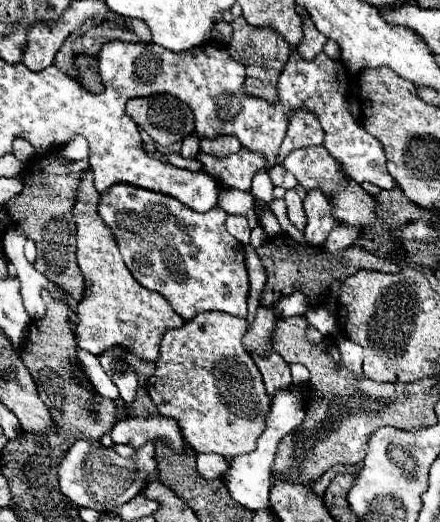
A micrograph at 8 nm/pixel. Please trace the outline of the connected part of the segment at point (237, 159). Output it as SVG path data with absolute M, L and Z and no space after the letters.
M245 147L239 153L221 159L199 151L197 159L203 163L203 171L213 175L221 187L235 187L241 191L249 191L253 175L265 167L265 157Z

